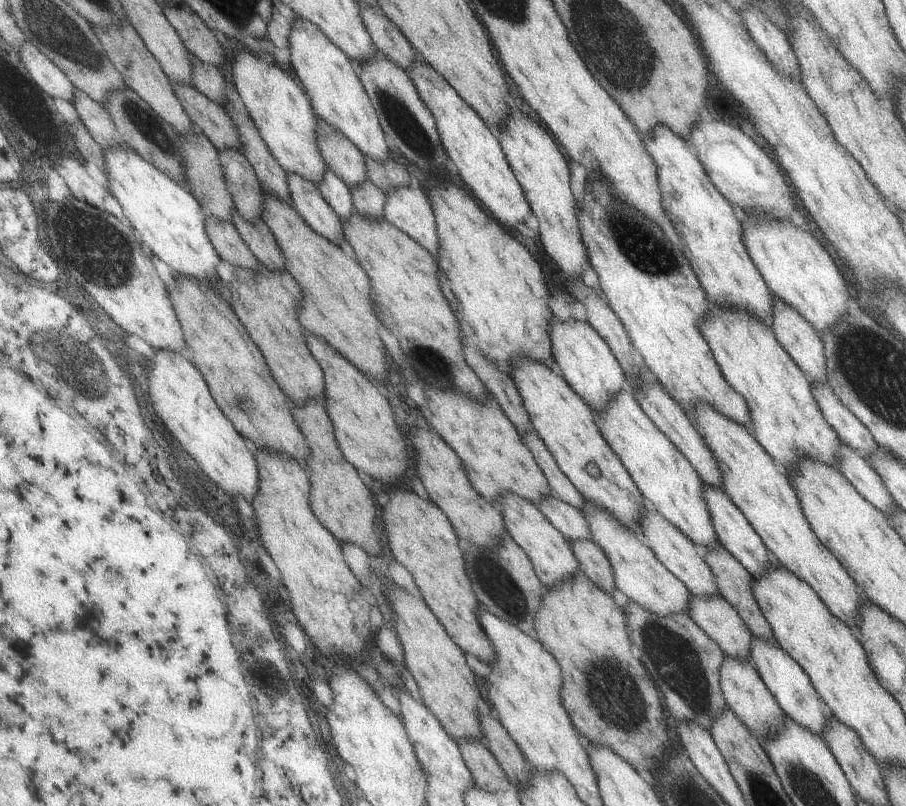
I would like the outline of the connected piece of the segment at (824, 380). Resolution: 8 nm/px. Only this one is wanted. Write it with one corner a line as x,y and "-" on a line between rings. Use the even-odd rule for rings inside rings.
778,298
774,299
772,306
772,326
776,340
786,353
794,360
794,364
804,372
811,384
829,384
828,374
826,374
826,356
824,356
824,346
819,334
812,328
808,320
804,320
792,306
784,304

